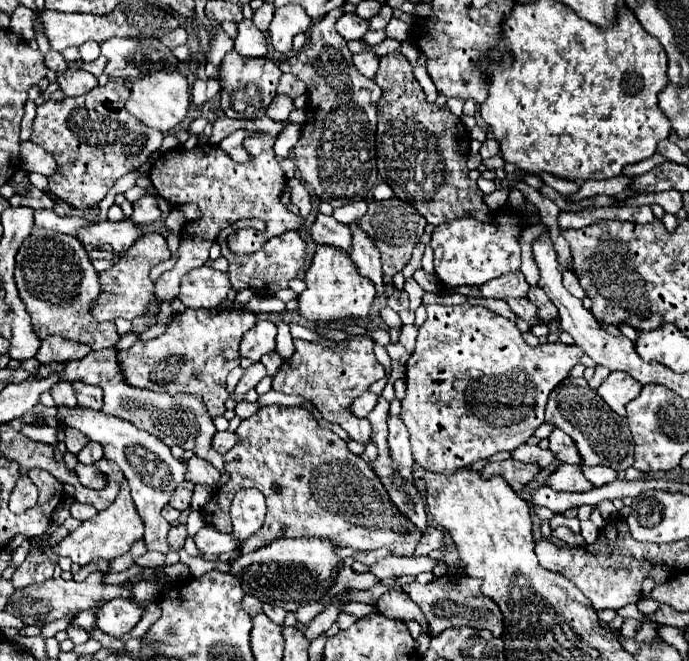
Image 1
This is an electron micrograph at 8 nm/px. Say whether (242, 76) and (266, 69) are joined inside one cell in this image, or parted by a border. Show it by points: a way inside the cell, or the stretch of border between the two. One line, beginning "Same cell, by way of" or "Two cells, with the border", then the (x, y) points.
Same cell, by way of (262, 82)

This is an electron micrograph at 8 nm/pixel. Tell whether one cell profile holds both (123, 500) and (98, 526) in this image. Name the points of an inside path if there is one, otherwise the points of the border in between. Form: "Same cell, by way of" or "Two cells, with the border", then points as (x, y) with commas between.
Same cell, by way of (112, 511)

